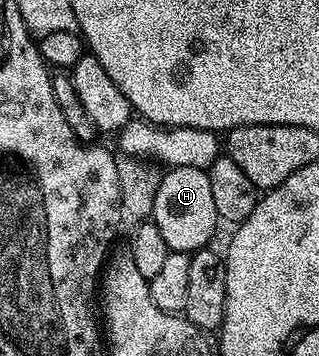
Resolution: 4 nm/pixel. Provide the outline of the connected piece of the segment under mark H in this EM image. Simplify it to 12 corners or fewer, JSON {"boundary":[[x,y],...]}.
{"boundary":[[204,168],[161,177],[151,215],[172,252],[206,247],[220,216]]}

